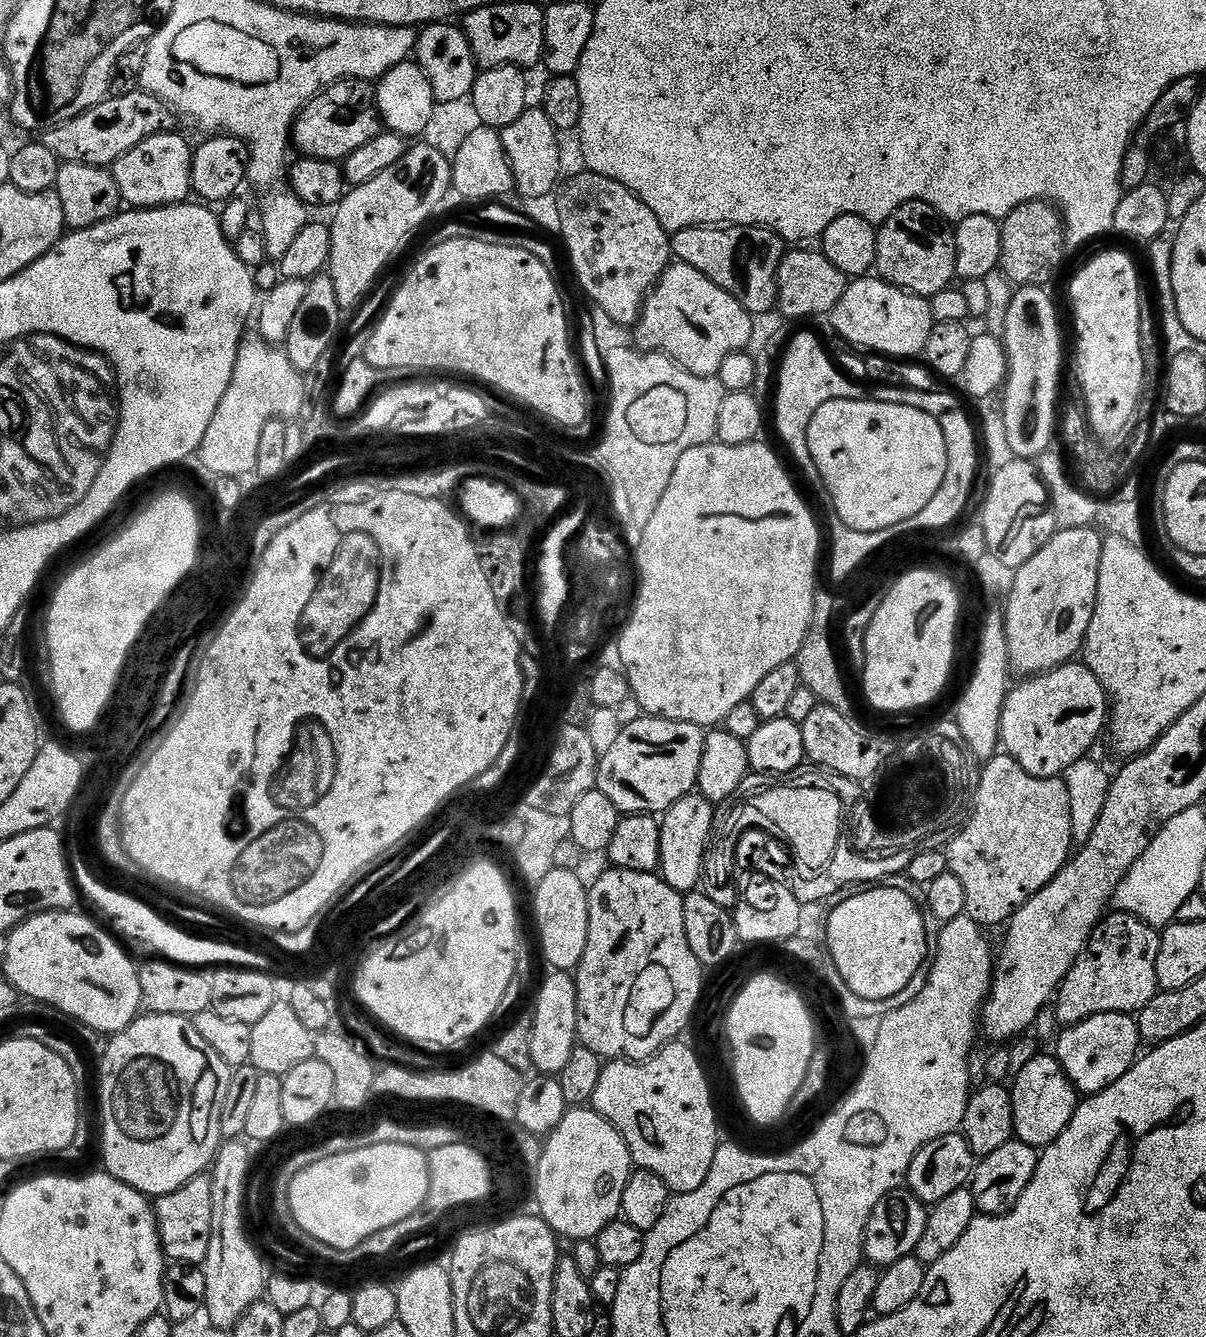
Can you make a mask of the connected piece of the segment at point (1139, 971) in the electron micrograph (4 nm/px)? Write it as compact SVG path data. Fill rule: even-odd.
M1113 911L1096 925L1084 952L1060 983L1054 997L1056 1020L1060 1026L1071 1026L1094 1014L1127 1012L1137 1014L1155 998L1156 963L1160 949L1160 932L1143 924L1136 916Z

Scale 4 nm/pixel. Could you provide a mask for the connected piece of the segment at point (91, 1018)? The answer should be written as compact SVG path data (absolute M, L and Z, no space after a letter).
M79 911L70 912L42 912L33 914L20 924L15 930L8 933L4 948L4 968L2 974L21 997L29 996L32 1000L37 1000L40 1004L49 1004L52 1008L57 1008L60 1012L65 1012L68 1016L73 1016L80 1024L85 1024L88 1028L93 1028L96 1032L108 1032L107 1034L115 1034L126 1030L134 1023L136 1017L141 1015L144 999L142 998L142 986L140 985L140 974L138 971L137 961L132 961L130 957L124 953L124 948L111 936L108 932L103 932L94 921L88 916L79 916Z

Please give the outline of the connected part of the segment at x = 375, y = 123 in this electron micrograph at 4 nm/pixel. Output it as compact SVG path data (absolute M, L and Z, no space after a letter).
M339 80L337 84L332 84L324 89L308 103L296 115L296 122L292 126L290 133L291 143L300 151L301 157L310 160L335 160L343 162L347 156L354 154L354 150L359 150L366 146L374 138L378 138L382 131L382 121L380 111L376 105L376 90L369 81L366 80Z

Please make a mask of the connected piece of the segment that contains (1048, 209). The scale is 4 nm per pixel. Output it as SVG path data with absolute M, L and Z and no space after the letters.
M1043 200L1020 204L1001 223L1002 254L999 270L1013 286L1048 286L1064 260L1064 221L1053 205Z

